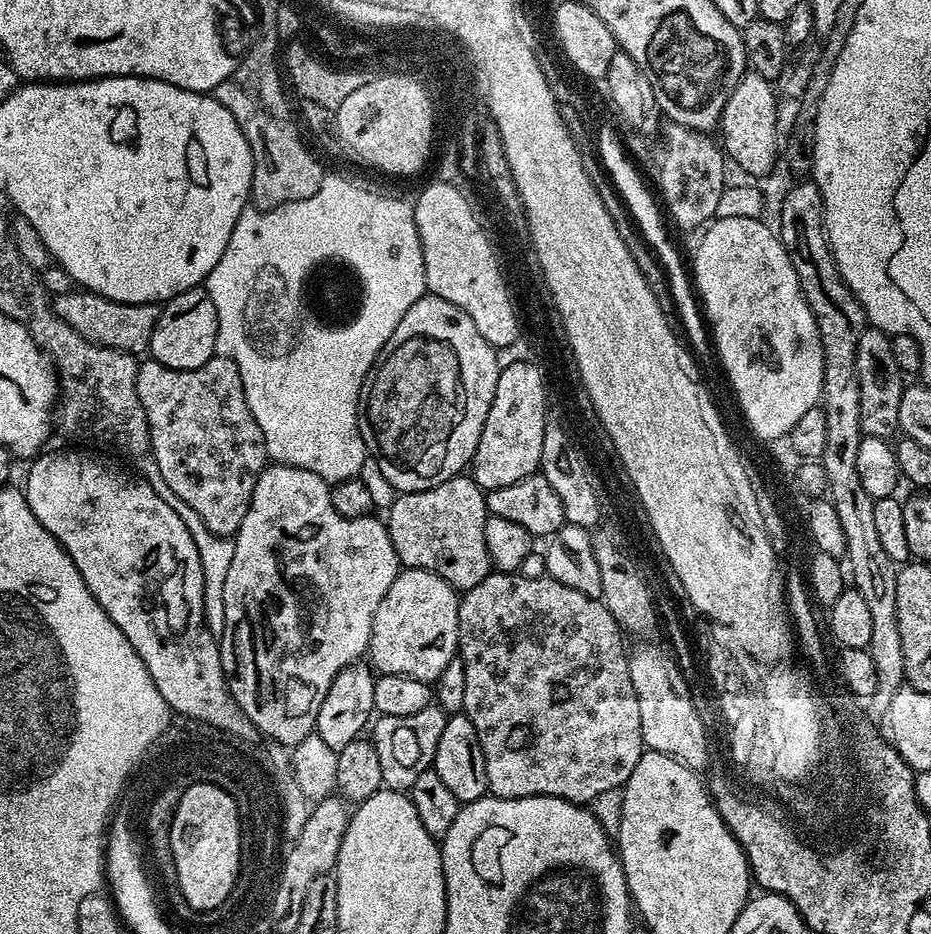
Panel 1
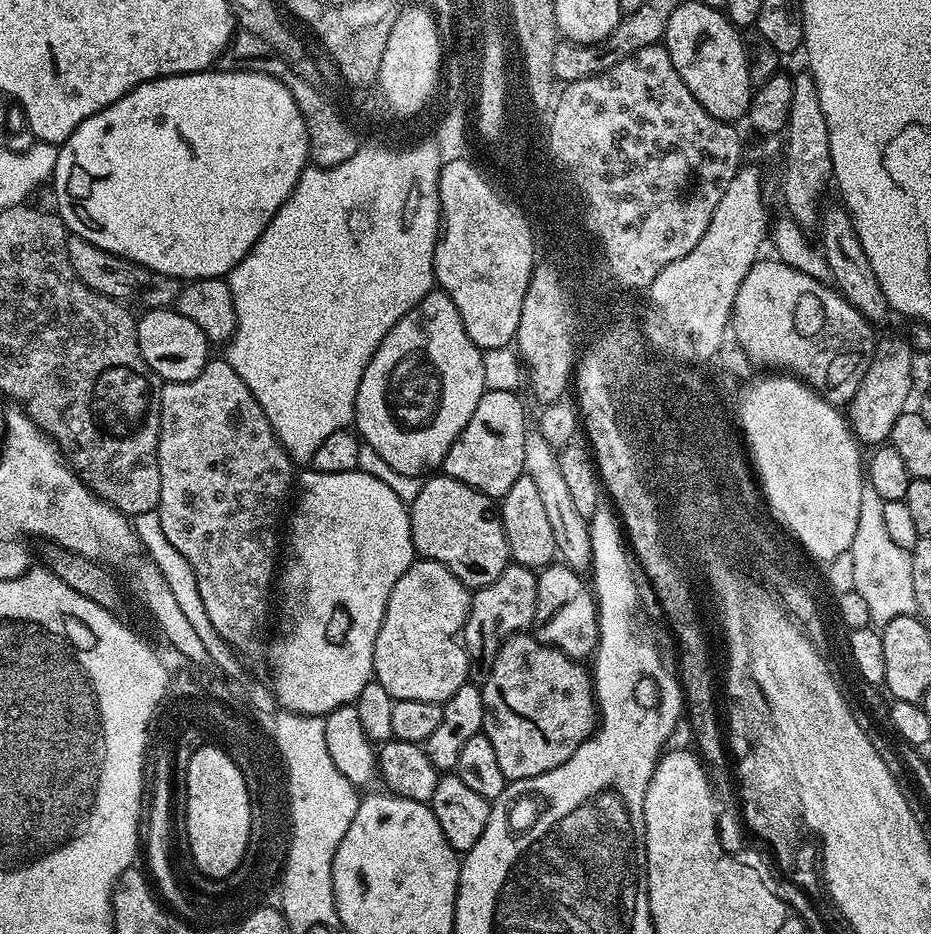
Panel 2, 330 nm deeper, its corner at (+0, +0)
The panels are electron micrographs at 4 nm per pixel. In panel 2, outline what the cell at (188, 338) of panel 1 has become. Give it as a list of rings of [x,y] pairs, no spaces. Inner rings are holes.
[[[152,308],[136,321],[138,346],[142,358],[154,369],[161,381],[181,384],[198,378],[198,374],[207,366],[210,359],[210,341],[206,334],[190,318],[168,308]],[[169,308],[169,309],[168,309]]]

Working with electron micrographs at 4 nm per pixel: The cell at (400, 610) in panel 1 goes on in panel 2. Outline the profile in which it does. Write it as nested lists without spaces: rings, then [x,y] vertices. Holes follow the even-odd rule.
[[[423,558],[417,559],[408,569],[406,574],[402,574],[402,578],[398,578],[398,582],[394,586],[394,590],[390,594],[390,602],[386,606],[386,614],[382,626],[378,630],[378,638],[374,642],[374,658],[372,659],[372,670],[374,679],[382,686],[386,686],[386,690],[392,695],[393,700],[417,700],[418,702],[438,702],[443,704],[449,700],[453,694],[459,690],[468,680],[468,655],[464,653],[463,643],[459,639],[456,640],[440,640],[443,636],[459,637],[464,631],[464,623],[468,620],[468,605],[470,603],[469,589],[465,588],[464,583],[455,576],[449,568],[442,566],[433,560]]]

